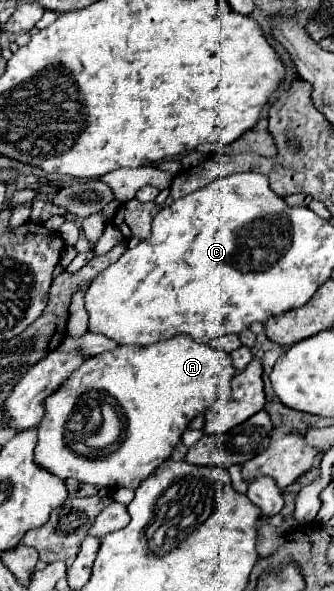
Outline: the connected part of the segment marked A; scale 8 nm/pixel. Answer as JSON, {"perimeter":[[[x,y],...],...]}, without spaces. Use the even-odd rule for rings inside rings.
{"perimeter":[[[176,334],[168,340],[160,340],[150,346],[118,346],[110,352],[102,352],[98,356],[90,356],[76,372],[62,390],[54,392],[50,398],[46,398],[46,414],[42,422],[38,424],[38,446],[36,446],[36,462],[38,466],[44,466],[48,472],[60,476],[60,478],[76,478],[86,484],[104,486],[108,490],[116,488],[138,488],[142,480],[146,480],[162,462],[166,462],[172,454],[172,450],[182,442],[182,434],[188,430],[190,422],[206,414],[210,406],[218,398],[230,396],[230,382],[238,372],[232,366],[230,354],[224,354],[210,344],[196,342],[188,334]],[[116,400],[118,410],[124,420],[124,432],[122,440],[114,446],[108,446],[104,450],[86,448],[82,436],[84,424],[88,422],[92,414],[92,406],[100,406],[96,402],[108,402]]]}

